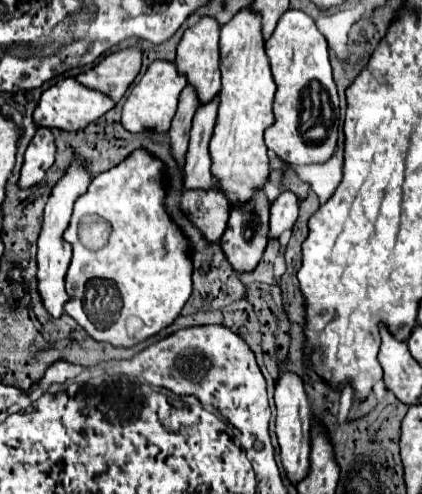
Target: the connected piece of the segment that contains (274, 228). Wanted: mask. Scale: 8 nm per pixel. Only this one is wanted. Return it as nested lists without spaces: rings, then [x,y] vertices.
[[[284,191],[274,205],[270,207],[270,231],[268,237],[270,239],[278,239],[282,233],[290,231],[296,223],[298,217],[298,199],[294,197],[294,193]]]

